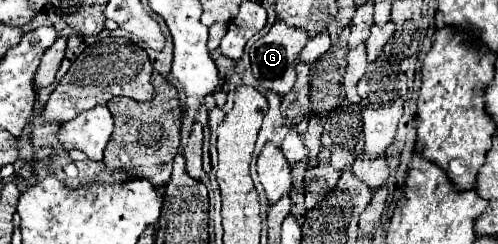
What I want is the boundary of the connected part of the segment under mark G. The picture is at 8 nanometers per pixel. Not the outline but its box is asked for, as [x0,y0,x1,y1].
[250,21,308,95]

